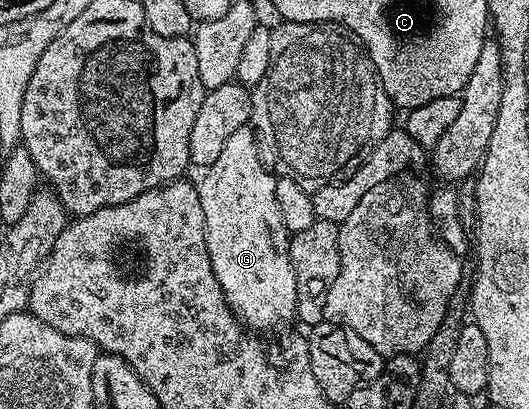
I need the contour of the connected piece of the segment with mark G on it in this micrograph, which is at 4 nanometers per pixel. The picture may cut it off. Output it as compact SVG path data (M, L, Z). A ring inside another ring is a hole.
M244 125L236 128L236 132L232 132L232 136L228 136L224 148L220 151L220 156L216 156L216 164L205 167L203 174L206 175L203 176L202 182L199 181L197 183L197 187L198 195L200 196L200 208L204 208L204 232L206 233L208 260L212 264L212 272L224 292L226 303L230 305L230 311L235 314L243 327L249 328L254 332L263 332L262 330L274 330L277 326L284 325L289 318L293 319L295 317L296 272L292 268L292 260L290 259L290 239L292 235L284 224L284 216L280 216L280 204L276 204L276 184L278 183L278 178L266 171L266 166L262 163L261 156L254 151L254 134L250 129L249 125Z

